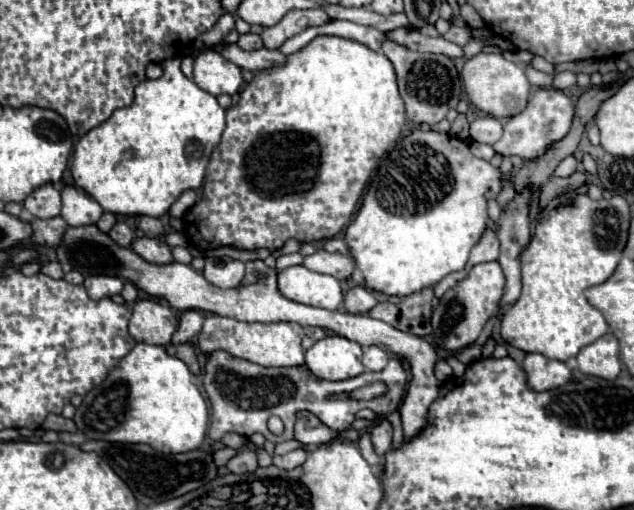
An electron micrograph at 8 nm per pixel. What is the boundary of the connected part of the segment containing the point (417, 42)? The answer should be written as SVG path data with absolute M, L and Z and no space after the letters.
M392 29L384 35L384 39L394 41L410 51L420 51L420 53L442 53L446 57L462 57L462 47L444 41L442 37L426 37L414 29Z

